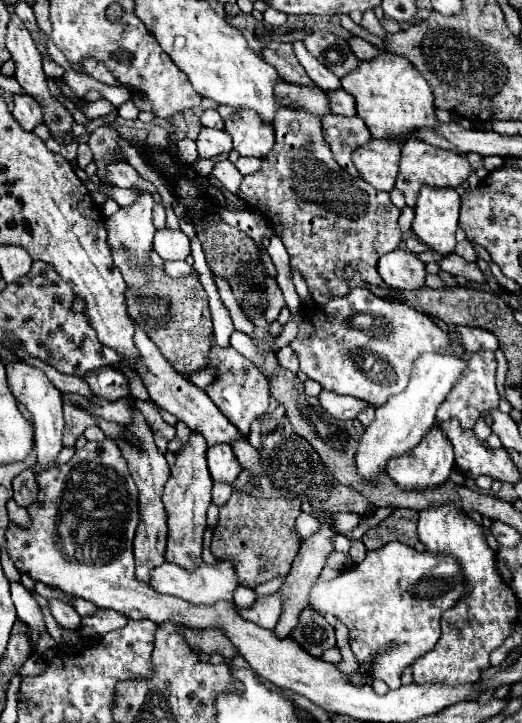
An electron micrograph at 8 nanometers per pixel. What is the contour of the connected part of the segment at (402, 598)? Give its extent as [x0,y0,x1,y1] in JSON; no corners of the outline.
[308,542,466,688]

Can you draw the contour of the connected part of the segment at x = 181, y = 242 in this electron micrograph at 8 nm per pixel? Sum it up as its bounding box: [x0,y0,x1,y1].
[154,230,190,260]

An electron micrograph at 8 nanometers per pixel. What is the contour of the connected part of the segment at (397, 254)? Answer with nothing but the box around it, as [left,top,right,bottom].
[378,250,424,290]

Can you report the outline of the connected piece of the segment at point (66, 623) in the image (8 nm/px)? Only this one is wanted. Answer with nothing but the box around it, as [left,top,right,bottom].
[48,600,80,630]

